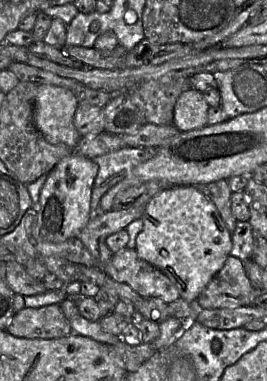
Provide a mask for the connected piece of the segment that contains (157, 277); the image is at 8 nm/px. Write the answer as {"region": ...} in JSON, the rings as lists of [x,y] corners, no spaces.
{"region":[[[125,247],[114,253],[111,260],[102,267],[102,270],[113,280],[127,284],[143,298],[160,298],[167,304],[180,298],[179,291],[174,283],[160,270],[140,259],[135,249]]]}

